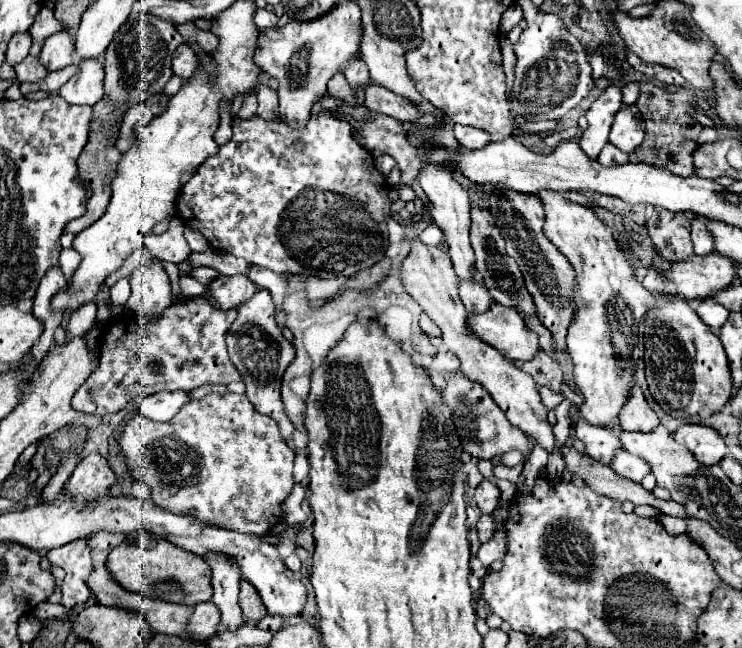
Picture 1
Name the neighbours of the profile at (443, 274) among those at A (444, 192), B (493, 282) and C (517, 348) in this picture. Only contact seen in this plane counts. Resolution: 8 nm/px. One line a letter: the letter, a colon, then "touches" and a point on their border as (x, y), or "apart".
A: touches (452, 263)
B: apart
C: touches (485, 342)

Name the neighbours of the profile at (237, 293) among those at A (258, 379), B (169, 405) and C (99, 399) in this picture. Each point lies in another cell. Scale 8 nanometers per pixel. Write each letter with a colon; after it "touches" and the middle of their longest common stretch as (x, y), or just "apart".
A: touches (248, 299)
B: apart
C: touches (214, 307)

